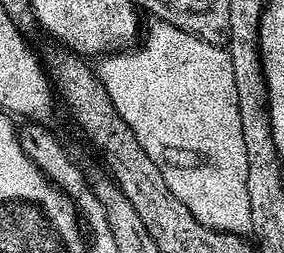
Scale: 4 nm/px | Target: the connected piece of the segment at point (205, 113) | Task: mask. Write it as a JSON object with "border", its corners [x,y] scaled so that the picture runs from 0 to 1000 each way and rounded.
{"border":[[[546,75],[528,87],[535,99],[518,115],[518,162],[493,158],[482,186],[451,190],[444,202],[398,206],[366,221],[342,257],[342,292],[370,360],[398,391],[398,423],[426,455],[447,498],[468,518],[482,565],[553,644],[567,676],[567,708],[595,723],[595,739],[613,747],[623,787],[665,818],[665,834],[708,877],[725,905],[761,905],[782,921],[838,921],[870,929],[884,921],[884,854],[877,850],[877,628],[870,625],[870,585],[863,549],[849,549],[849,439],[835,423],[835,328],[820,328],[820,249],[806,233],[796,190],[785,178],[754,178],[722,154],[694,154],[595,91]]]}

